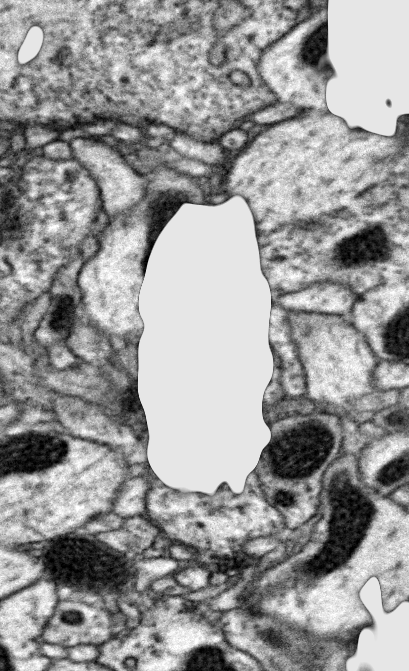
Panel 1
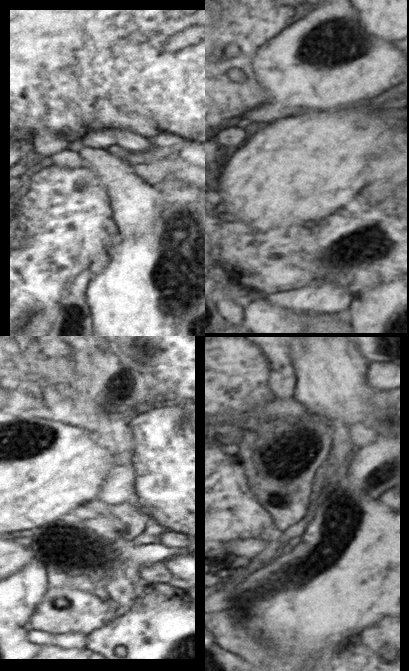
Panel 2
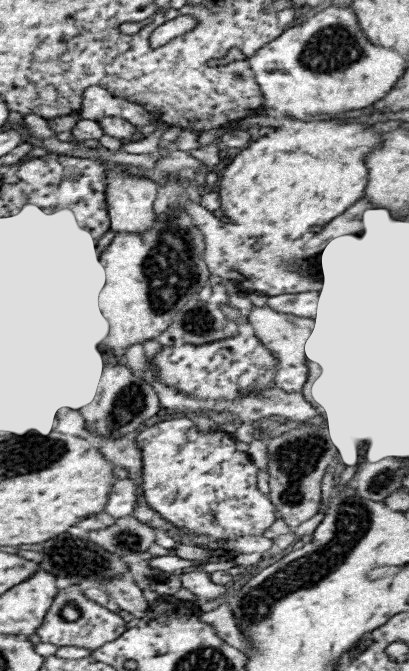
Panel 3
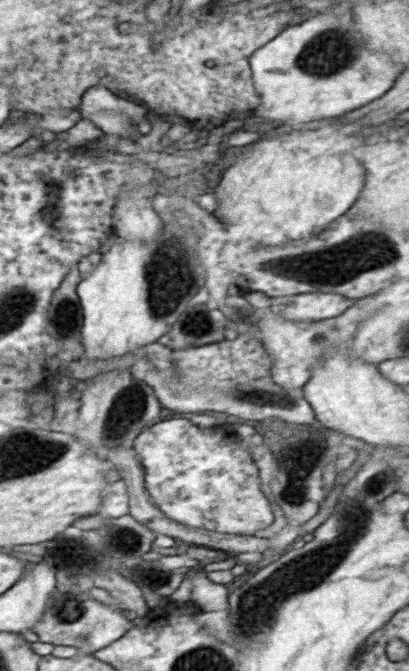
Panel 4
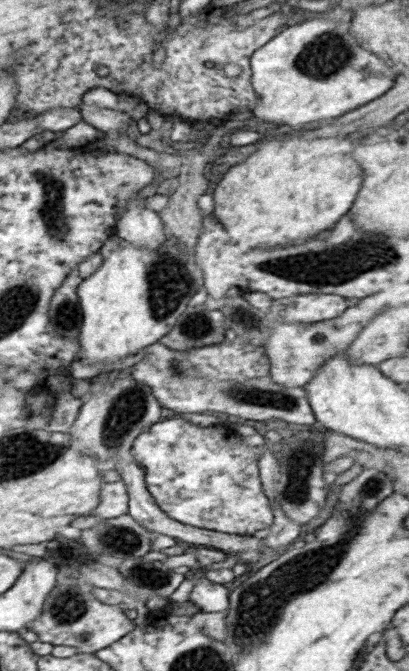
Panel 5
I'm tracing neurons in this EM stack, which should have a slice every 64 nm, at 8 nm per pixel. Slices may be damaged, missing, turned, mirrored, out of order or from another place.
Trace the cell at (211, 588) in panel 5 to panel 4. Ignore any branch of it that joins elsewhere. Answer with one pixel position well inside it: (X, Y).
(208, 595)

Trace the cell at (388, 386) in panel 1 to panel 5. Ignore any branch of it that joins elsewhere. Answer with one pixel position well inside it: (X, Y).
(403, 370)

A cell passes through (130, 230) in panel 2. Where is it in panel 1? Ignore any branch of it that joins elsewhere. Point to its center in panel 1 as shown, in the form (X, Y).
(120, 187)

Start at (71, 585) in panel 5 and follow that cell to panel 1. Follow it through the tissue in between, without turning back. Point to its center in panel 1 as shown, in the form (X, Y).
(73, 624)

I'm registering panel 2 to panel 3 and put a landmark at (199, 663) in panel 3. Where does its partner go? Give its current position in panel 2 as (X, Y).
(189, 650)

